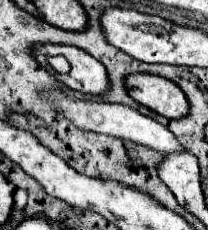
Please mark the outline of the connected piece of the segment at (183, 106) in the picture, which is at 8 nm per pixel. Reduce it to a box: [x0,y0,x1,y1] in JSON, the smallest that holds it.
[126,74,190,120]

